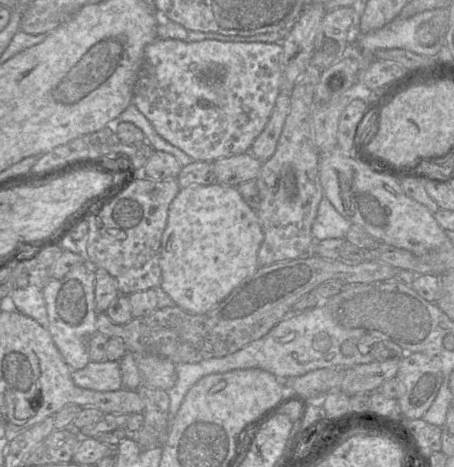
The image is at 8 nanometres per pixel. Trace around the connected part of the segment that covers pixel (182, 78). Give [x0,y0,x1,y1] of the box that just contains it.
[132,38,283,162]

